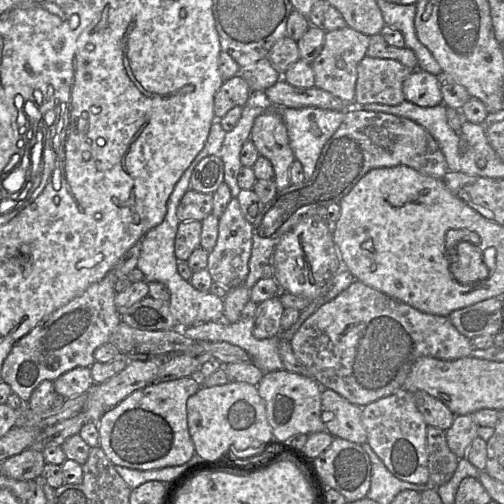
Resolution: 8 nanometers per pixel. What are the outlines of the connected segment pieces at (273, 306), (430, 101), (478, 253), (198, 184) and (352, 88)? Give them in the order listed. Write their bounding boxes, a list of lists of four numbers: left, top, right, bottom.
[[253,296,284,339],[403,69,443,107],[450,241,489,284],[190,154,224,194],[312,26,370,104]]

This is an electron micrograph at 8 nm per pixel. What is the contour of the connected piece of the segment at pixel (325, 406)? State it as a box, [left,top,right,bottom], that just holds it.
[321,388,367,444]

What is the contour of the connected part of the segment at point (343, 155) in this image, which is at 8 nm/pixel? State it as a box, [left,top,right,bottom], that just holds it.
[243,110,449,289]

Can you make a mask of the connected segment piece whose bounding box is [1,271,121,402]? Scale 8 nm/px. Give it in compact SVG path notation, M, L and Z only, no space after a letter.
M108 272L103 278L89 285L80 295L44 316L40 322L12 347L3 362L1 379L24 402L44 380L54 382L61 375L77 367L91 367L95 362L94 351L107 343L121 322L115 305L117 277Z

